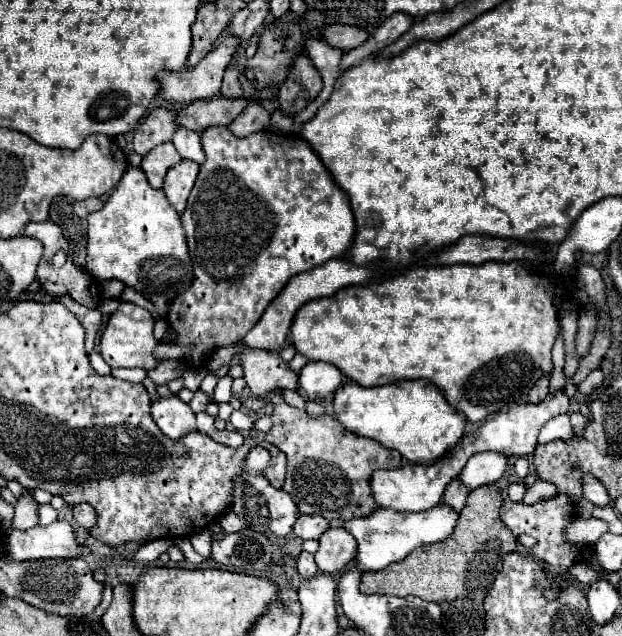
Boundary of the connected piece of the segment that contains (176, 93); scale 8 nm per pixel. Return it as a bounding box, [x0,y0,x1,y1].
[155,31,239,105]

